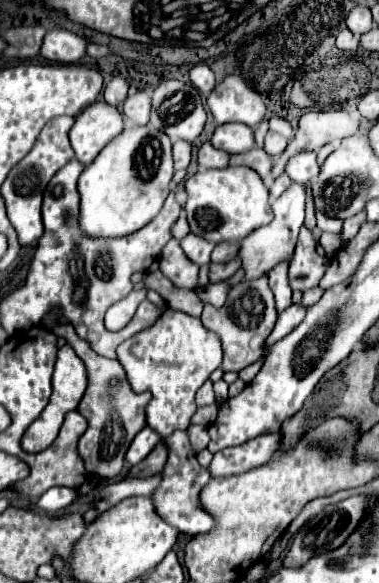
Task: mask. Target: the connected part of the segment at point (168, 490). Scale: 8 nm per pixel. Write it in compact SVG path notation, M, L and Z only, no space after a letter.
M175 431L169 437L165 437L163 443L167 447L167 463L165 463L163 473L161 473L161 483L151 493L155 513L163 521L167 521L171 527L179 529L179 533L185 533L185 535L197 535L197 533L209 531L211 529L211 515L203 513L203 509L197 503L197 497L199 497L199 491L211 479L211 475L207 475L205 467L201 467L197 463L195 451L189 445L187 431Z

